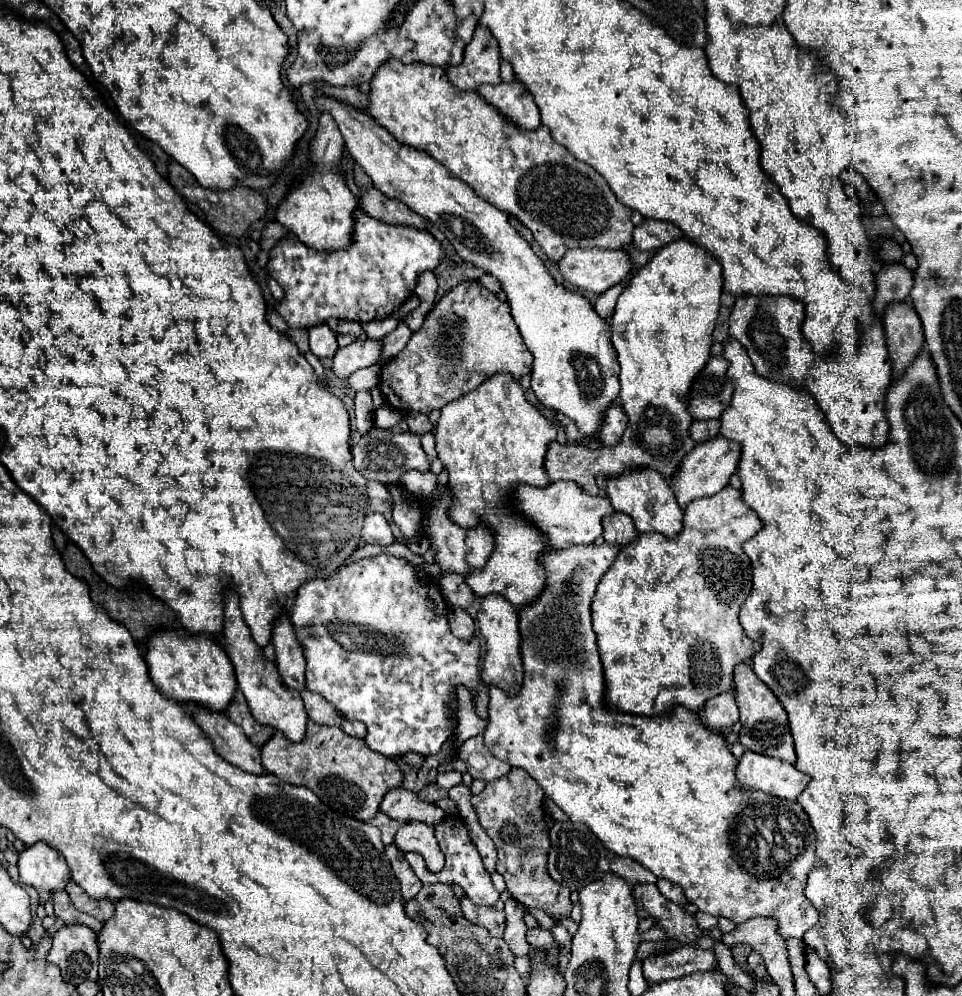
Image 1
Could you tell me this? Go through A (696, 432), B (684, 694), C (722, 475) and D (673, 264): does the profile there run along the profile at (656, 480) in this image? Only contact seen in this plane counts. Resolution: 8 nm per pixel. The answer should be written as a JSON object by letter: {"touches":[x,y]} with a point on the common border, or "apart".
{"A":"apart","B":{"touches":[663,534]},"C":{"touches":[675,496]},"D":{"touches":[631,469]}}

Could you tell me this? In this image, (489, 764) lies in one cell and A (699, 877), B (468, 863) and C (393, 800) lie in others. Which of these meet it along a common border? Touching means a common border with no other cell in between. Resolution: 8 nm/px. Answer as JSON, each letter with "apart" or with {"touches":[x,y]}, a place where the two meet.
{"A":{"touches":[493,754]},"B":"apart","C":"apart"}

